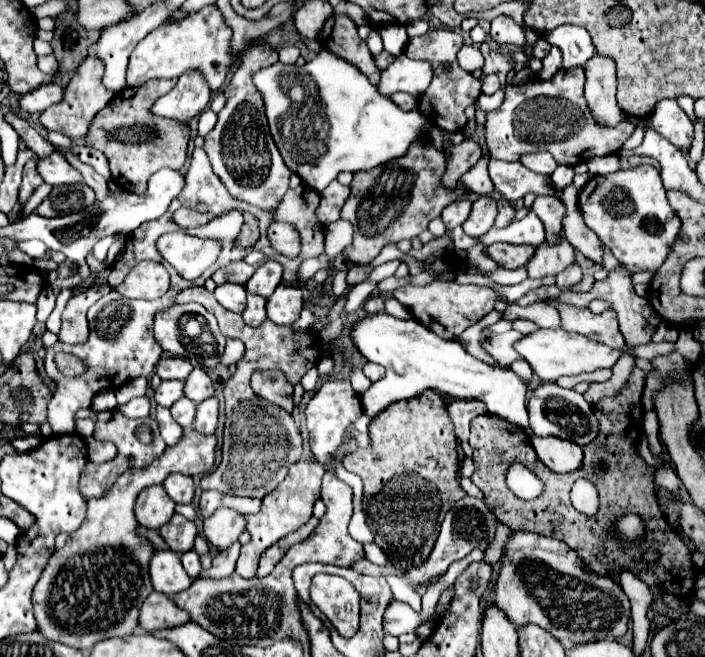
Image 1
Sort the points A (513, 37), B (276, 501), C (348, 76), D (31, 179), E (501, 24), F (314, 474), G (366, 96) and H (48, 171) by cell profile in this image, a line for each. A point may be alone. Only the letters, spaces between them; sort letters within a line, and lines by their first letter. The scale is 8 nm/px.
A E
B F
C G
D
H

